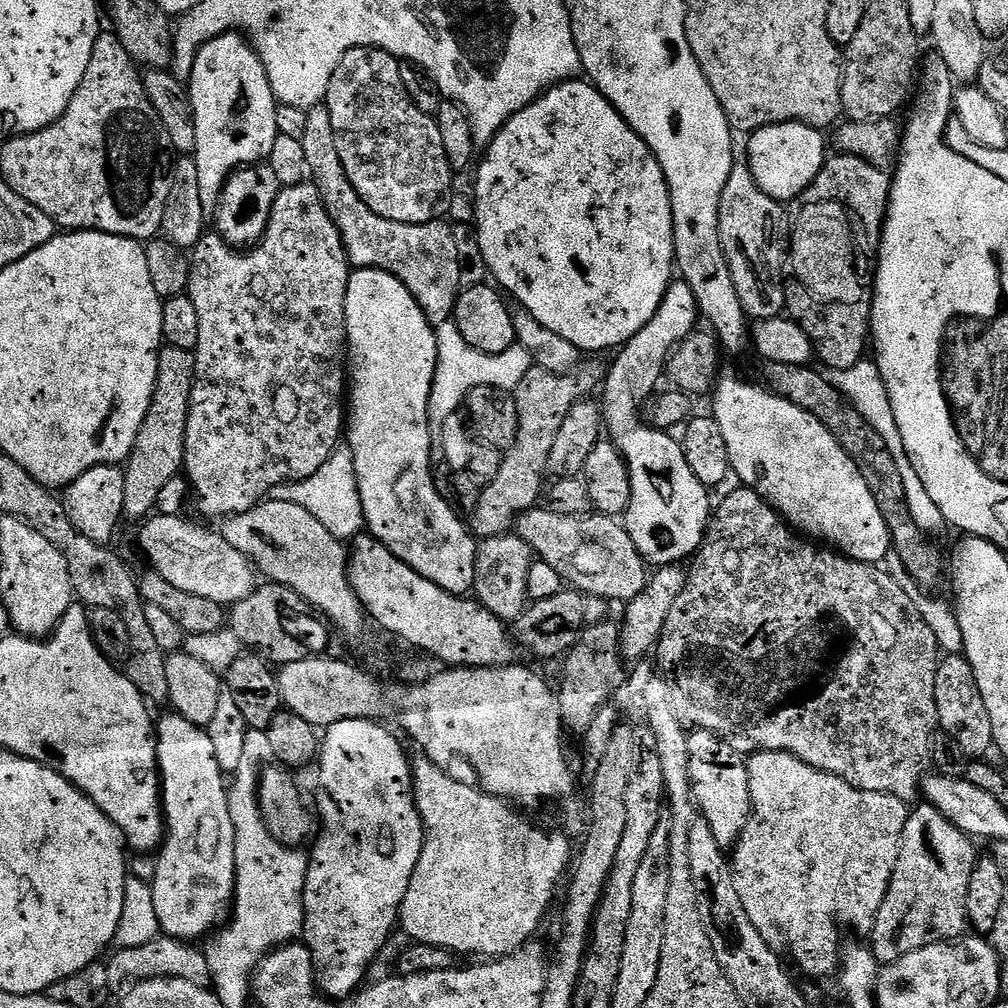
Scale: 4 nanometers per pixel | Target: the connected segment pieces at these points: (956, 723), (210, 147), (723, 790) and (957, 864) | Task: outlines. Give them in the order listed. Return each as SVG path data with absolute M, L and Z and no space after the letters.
M945 655L941 659L934 678L934 698L938 706L936 718L939 731L945 736L954 738L954 742L962 746L962 750L969 758L987 757L984 755L988 751L992 752L994 748L993 727L989 711L982 702L982 693L978 690L978 683L975 682L974 670L965 655Z
M233 31L206 42L196 51L192 75L188 77L186 87L188 101L192 103L196 135L194 159L198 166L198 191L202 194L205 213L212 214L215 213L216 203L220 201L220 191L229 176L240 168L267 161L270 150L274 150L274 142L280 135L276 117L278 101L272 93L270 78L266 78L266 70L258 54L247 39L241 38Z
M701 728L695 731L689 733L687 742L693 797L702 818L708 821L714 831L714 838L728 850L739 840L740 832L752 813L747 761L723 737Z
M927 802L909 811L902 838L900 857L870 933L870 947L880 966L927 944L958 940L969 927L966 889L978 859L976 844Z

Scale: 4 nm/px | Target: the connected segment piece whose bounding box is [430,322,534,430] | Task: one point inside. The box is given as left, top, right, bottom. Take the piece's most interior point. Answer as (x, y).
(460, 368)

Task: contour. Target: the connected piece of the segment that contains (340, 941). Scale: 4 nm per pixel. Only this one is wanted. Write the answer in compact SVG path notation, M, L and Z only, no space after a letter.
M375 720L334 722L323 733L318 753L320 793L316 800L320 803L319 828L314 840L316 849L310 852L304 883L302 940L312 951L321 993L333 1001L343 996L351 997L365 983L376 957L394 935L406 890L410 890L410 878L414 878L414 870L422 858L424 823L416 805L410 756L384 726Z

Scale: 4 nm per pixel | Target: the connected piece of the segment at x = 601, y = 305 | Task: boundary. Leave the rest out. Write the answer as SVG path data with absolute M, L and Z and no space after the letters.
M573 78L554 85L542 93L535 102L510 117L502 126L502 130L498 130L492 143L487 145L485 152L488 153L485 154L484 161L483 156L479 161L480 169L479 164L475 169L477 172L474 229L476 228L476 244L480 247L480 256L484 259L485 266L492 271L493 278L497 280L495 283L513 301L516 299L515 303L519 307L534 314L534 318L542 322L546 330L554 330L558 338L566 338L566 342L580 349L581 353L600 354L596 352L604 352L607 348L616 350L630 338L634 338L634 334L638 334L638 330L642 330L642 326L646 326L646 322L654 318L668 285L673 283L676 259L670 190L666 174L658 164L658 158L654 158L650 146L646 146L644 139L624 121L622 114L614 110L614 106L598 91L595 84L584 78Z

